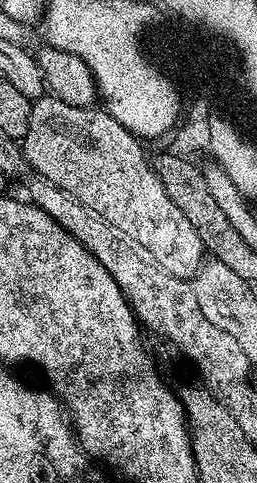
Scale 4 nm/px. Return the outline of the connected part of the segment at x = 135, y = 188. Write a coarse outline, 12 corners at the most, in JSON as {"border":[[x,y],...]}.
{"border":[[34,101],[21,154],[190,281],[202,239],[103,108]]}

